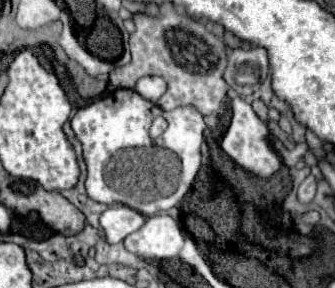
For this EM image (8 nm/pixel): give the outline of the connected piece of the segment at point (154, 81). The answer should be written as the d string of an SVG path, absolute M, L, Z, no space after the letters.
M145 76L135 84L135 92L147 98L149 102L157 102L167 90L167 84L159 76Z

